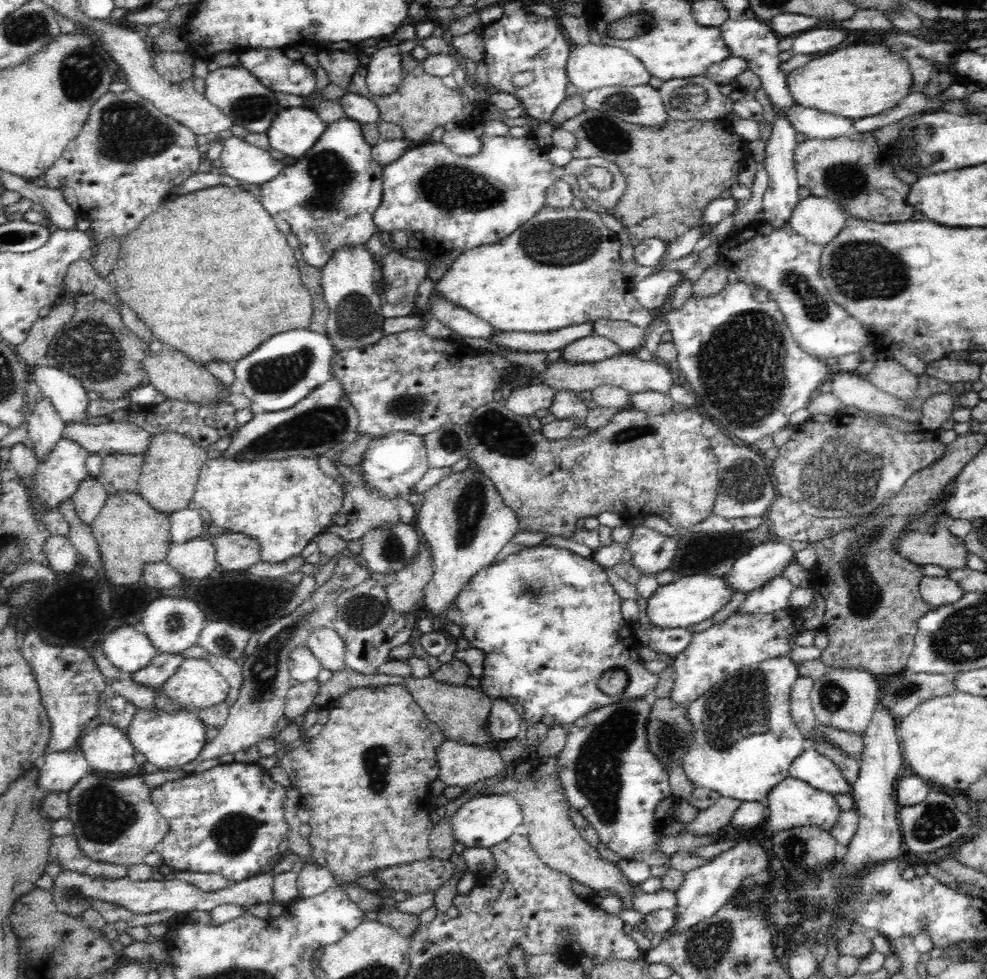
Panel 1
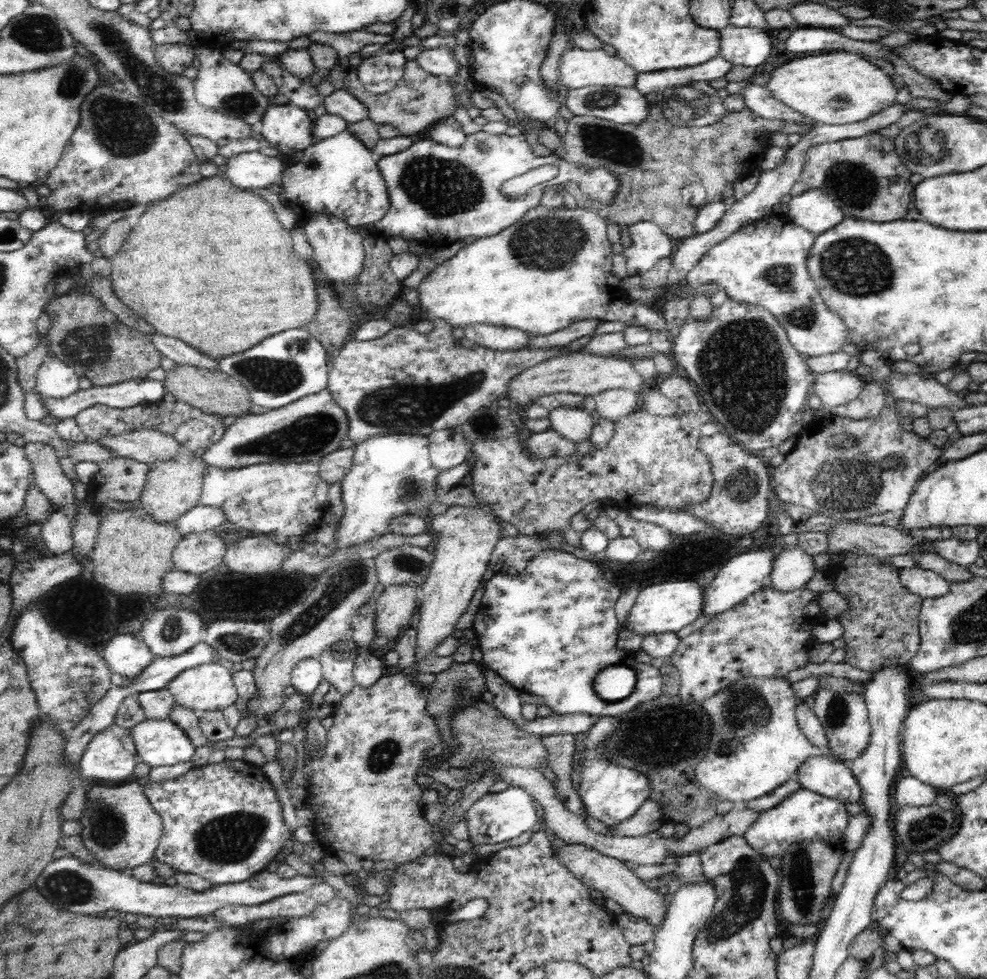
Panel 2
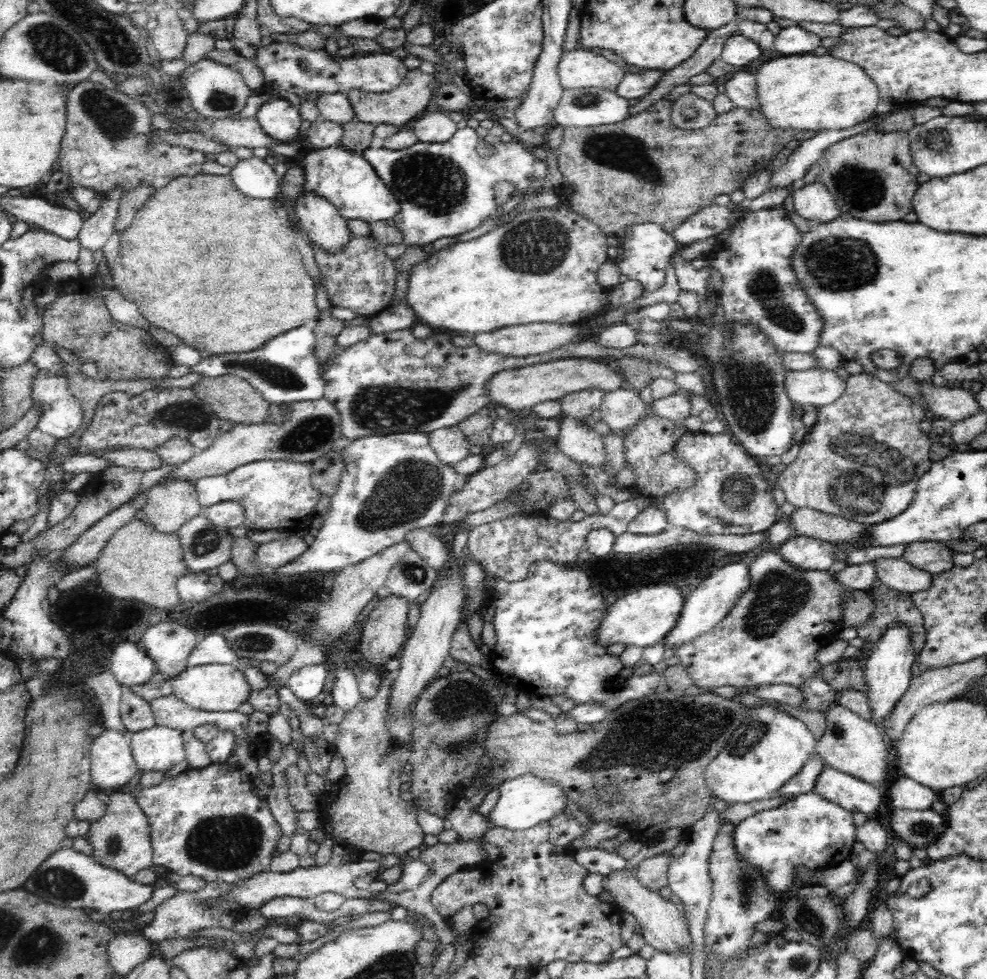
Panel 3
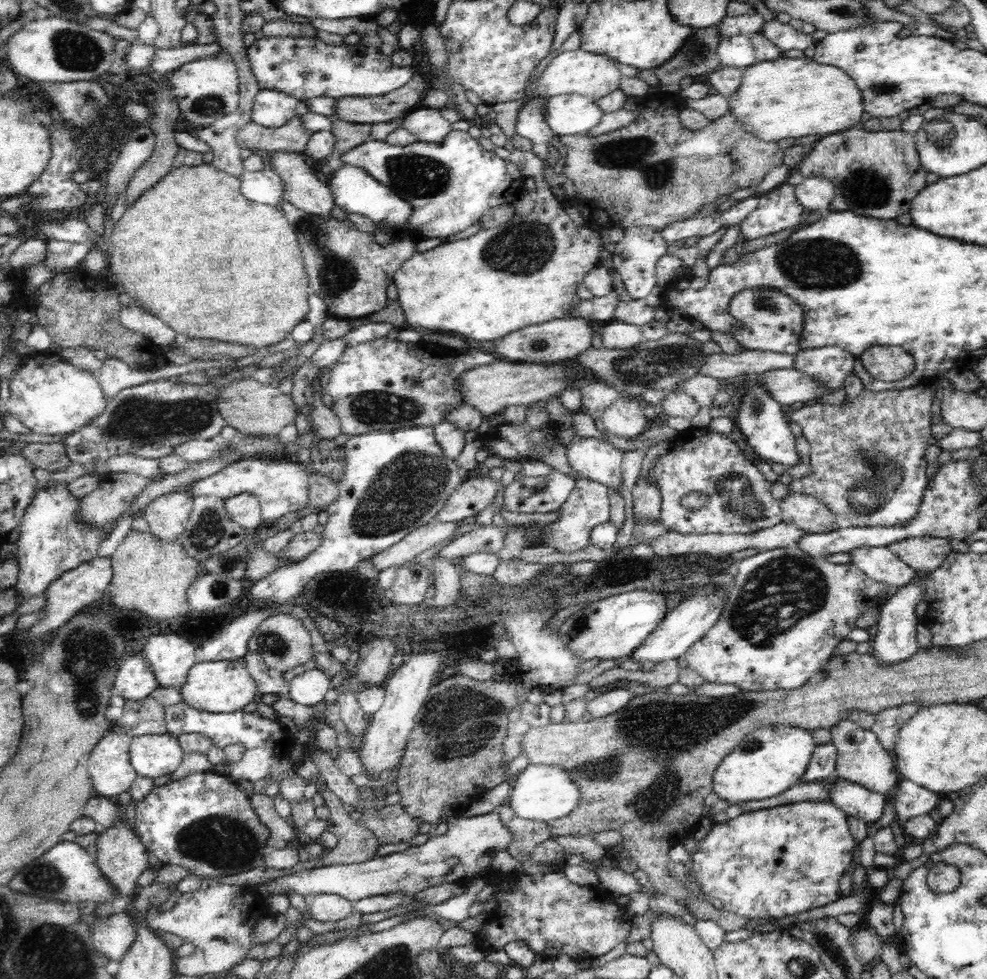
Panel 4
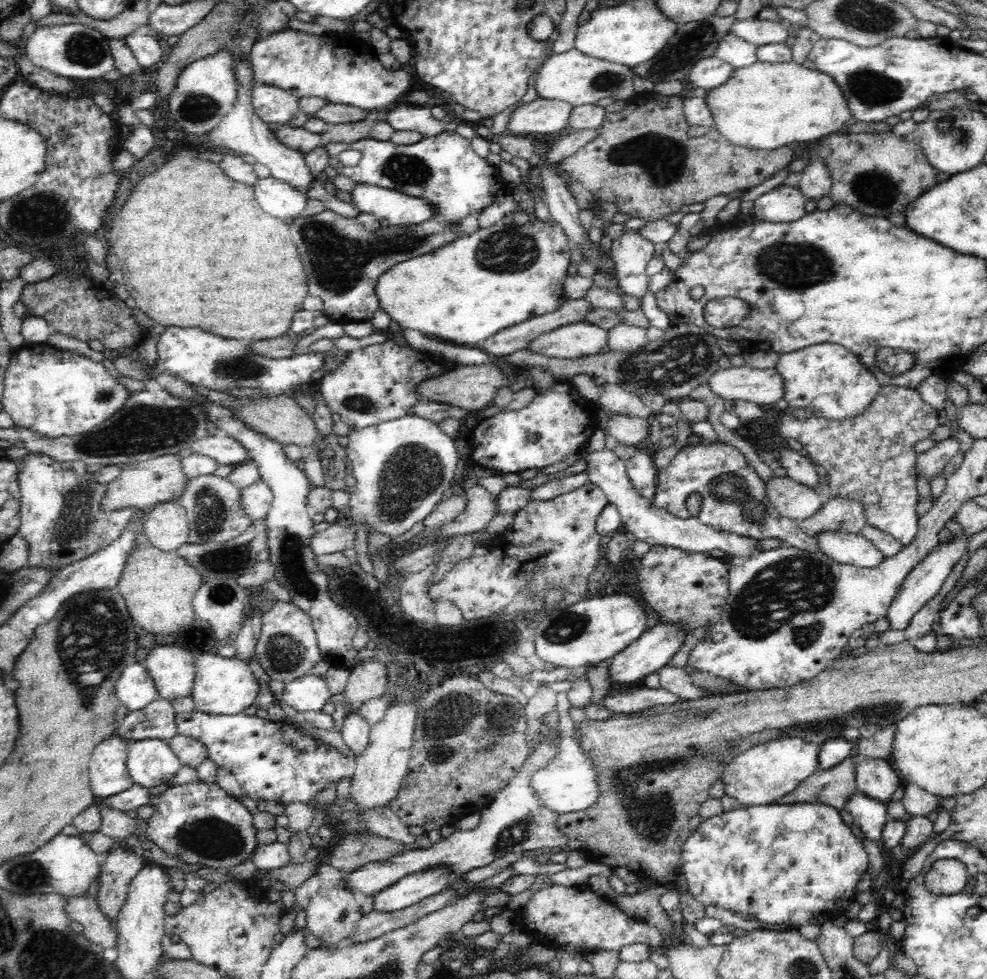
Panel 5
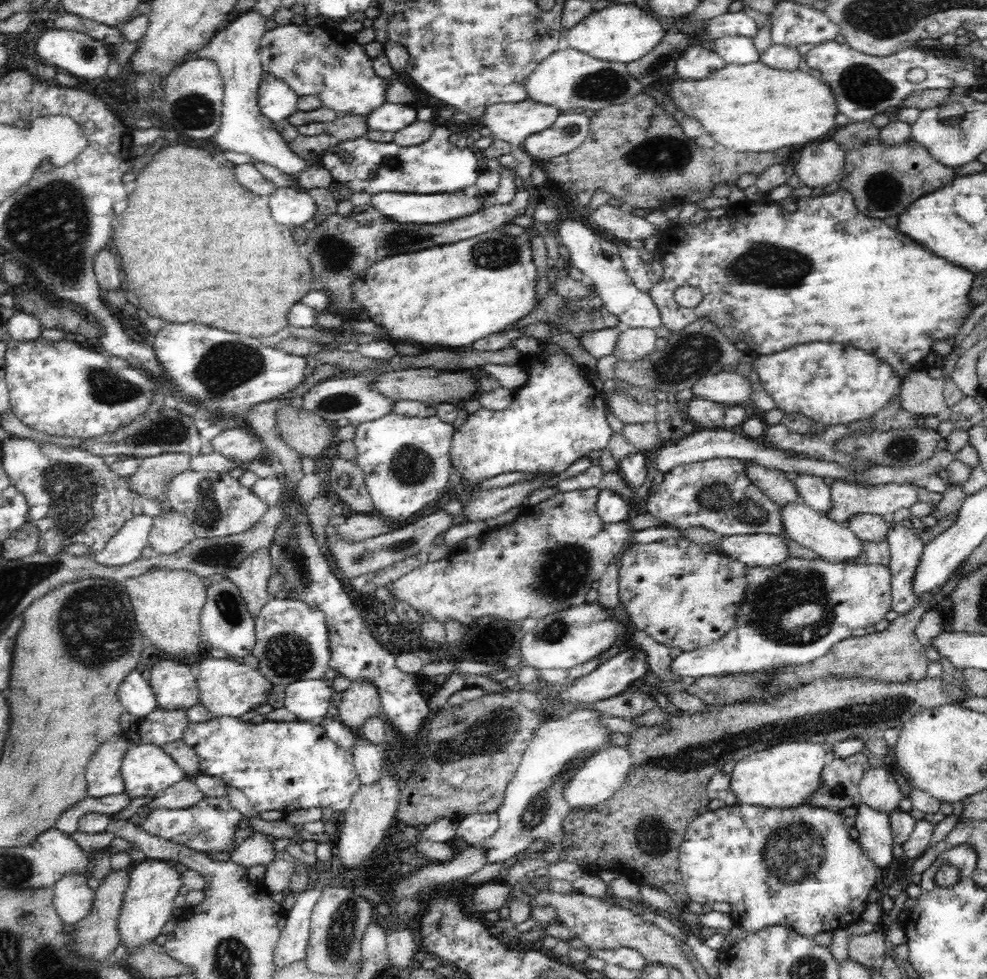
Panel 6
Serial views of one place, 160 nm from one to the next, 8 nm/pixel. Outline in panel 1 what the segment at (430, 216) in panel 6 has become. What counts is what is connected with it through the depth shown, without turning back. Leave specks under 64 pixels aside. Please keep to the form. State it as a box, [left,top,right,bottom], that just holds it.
[258,117,384,270]

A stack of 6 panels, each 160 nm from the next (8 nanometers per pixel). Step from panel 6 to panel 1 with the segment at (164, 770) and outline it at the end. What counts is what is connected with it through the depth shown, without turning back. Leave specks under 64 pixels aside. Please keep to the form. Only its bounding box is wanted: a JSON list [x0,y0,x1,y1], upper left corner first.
[126,707,206,769]

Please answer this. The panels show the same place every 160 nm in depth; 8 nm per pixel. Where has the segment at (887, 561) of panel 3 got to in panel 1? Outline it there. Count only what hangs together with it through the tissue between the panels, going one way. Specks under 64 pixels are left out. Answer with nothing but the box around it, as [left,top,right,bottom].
[918,576,966,607]

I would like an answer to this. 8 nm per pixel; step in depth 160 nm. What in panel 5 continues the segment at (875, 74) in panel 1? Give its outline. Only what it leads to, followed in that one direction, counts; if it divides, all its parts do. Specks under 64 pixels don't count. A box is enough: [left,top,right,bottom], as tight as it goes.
[703,60,852,150]

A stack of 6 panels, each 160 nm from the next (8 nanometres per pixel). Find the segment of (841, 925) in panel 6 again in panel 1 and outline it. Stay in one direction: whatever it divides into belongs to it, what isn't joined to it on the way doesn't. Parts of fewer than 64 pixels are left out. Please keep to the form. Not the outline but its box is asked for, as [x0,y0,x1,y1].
[760,776,843,840]

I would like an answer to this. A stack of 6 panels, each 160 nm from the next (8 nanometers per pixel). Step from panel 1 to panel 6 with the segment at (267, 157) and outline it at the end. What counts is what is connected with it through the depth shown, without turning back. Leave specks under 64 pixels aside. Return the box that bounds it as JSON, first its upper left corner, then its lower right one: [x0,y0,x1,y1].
[267,187,317,226]

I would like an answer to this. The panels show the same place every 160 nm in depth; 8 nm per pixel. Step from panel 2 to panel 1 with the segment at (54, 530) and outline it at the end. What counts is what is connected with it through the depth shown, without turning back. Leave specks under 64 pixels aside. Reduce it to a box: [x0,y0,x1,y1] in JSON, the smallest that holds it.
[45,535,79,574]

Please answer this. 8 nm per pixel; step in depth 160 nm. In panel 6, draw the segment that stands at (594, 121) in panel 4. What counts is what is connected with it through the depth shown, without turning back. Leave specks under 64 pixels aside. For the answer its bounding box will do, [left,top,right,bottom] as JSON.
[479,98,560,146]

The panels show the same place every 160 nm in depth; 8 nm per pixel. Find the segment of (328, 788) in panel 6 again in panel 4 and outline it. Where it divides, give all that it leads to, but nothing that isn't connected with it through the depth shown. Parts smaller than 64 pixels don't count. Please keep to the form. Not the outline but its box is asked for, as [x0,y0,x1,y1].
[164,701,299,782]

